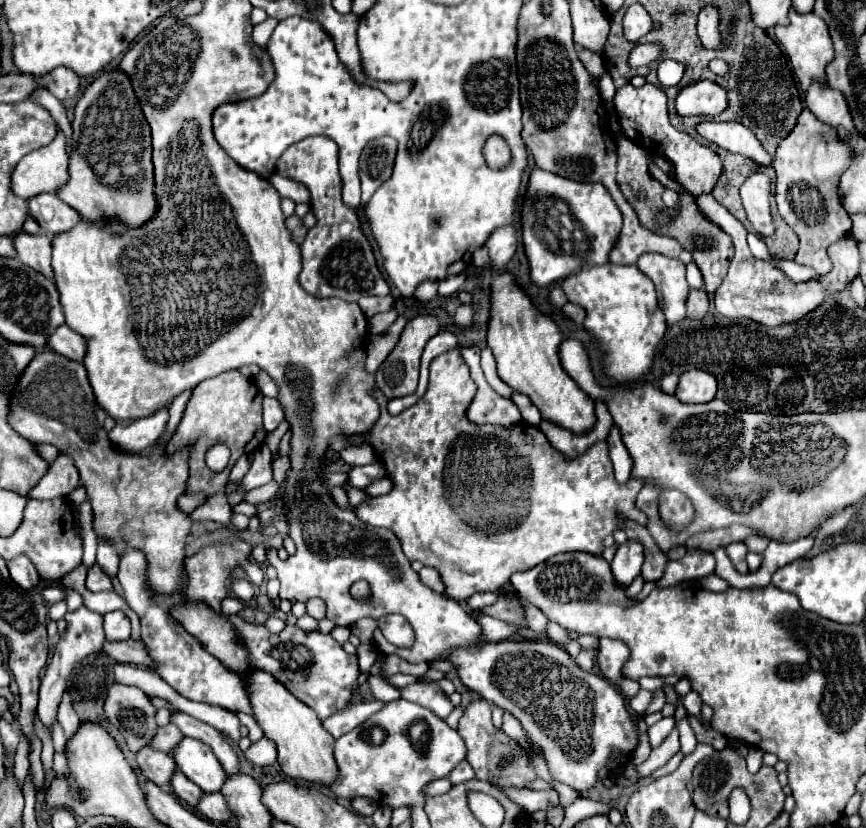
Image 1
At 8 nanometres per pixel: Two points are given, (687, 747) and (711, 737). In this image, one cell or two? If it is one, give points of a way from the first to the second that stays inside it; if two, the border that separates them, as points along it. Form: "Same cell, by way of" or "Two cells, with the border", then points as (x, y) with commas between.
Two cells, with the border (691, 715), (689, 716), (690, 725), (692, 726), (697, 742), (699, 743)

